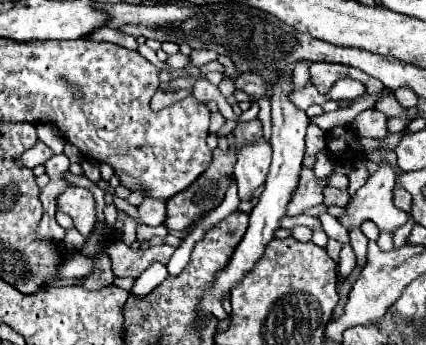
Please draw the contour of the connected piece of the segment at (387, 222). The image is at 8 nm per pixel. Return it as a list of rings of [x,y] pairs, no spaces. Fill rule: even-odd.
[[[381,160],[377,172],[369,176],[365,186],[349,200],[349,212],[339,218],[339,222],[349,230],[359,226],[363,220],[373,220],[379,230],[397,230],[407,222],[407,212],[393,206],[393,184],[395,168]]]

